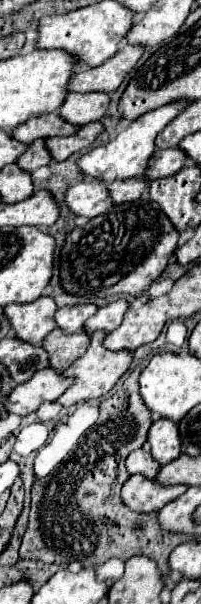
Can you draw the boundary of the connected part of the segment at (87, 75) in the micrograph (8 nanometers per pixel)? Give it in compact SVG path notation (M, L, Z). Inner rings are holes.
M123 43L117 51L115 57L105 61L99 67L93 69L79 69L75 77L71 79L69 91L107 91L113 93L127 77L127 73L137 65L139 57L143 55L145 47L143 45L131 45Z

